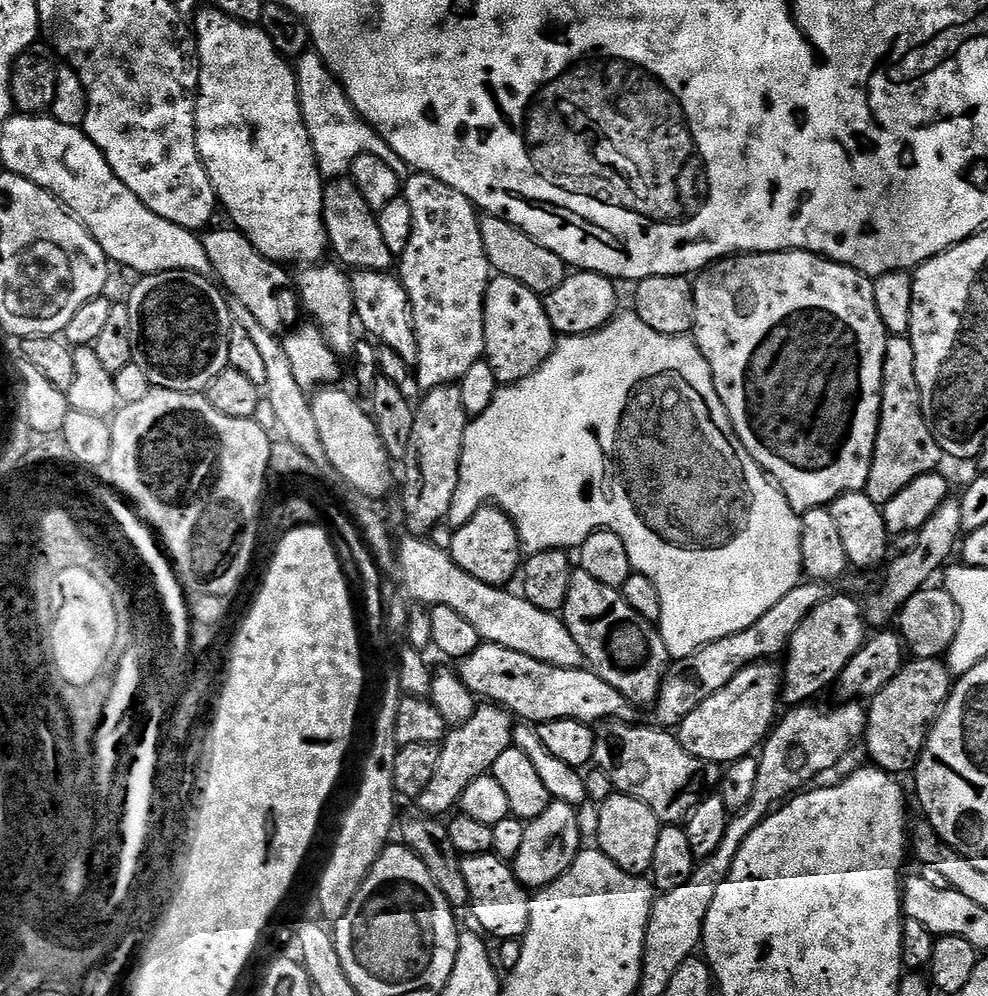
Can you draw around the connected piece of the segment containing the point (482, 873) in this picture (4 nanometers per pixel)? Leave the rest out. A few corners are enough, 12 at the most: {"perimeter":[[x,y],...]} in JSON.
{"perimeter":[[465,856],[470,913],[489,937],[520,940],[532,896],[509,861]]}

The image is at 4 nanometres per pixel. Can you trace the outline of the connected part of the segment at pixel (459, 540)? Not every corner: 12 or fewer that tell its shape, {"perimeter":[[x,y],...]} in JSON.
{"perimeter":[[495,506],[451,533],[452,561],[478,582],[507,585],[520,535]]}

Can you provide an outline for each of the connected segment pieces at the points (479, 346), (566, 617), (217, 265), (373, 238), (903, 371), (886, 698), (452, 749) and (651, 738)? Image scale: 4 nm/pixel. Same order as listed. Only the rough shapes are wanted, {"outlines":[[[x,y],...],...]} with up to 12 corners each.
{"outlines":[[[425,172],[398,257],[414,380],[459,385],[484,356],[490,269],[466,194]],[[573,571],[562,619],[584,664],[633,706],[670,667],[621,589]],[[236,227],[202,239],[219,287],[262,330],[285,331],[283,267]],[[351,178],[325,183],[322,218],[345,269],[386,272],[394,258]],[[889,335],[866,489],[885,505],[941,466],[914,346]],[[909,659],[867,705],[875,767],[911,773],[952,692],[943,659]],[[481,703],[439,745],[419,811],[447,817],[513,747],[514,717]],[[610,720],[592,759],[661,825],[687,821],[721,765],[671,731]]]}

